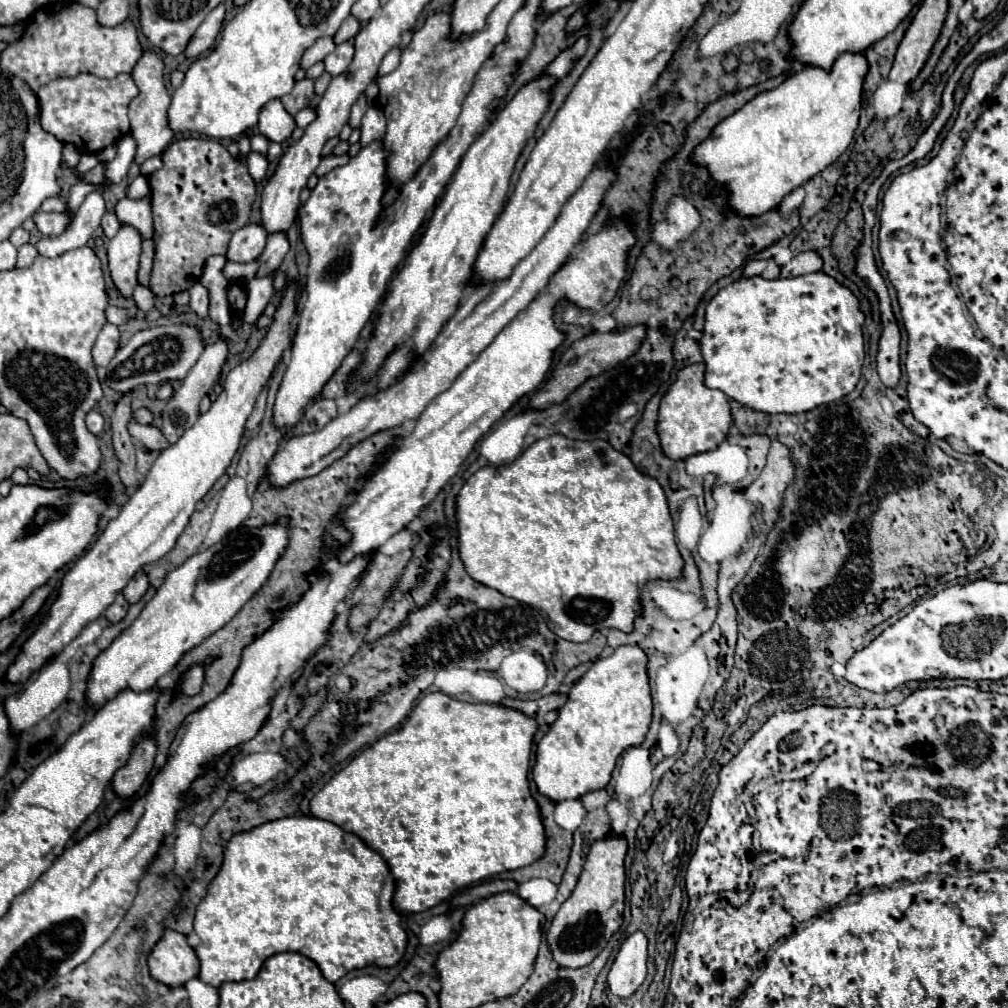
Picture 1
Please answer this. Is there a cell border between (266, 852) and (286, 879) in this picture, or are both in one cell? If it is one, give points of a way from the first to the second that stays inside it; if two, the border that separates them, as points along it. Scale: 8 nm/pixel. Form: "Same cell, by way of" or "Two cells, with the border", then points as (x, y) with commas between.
Same cell, by way of (281, 871)

